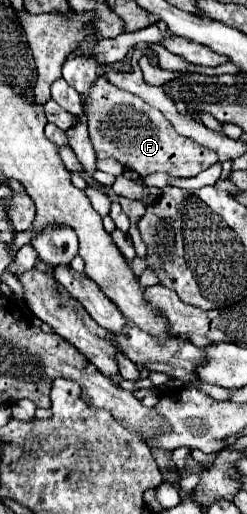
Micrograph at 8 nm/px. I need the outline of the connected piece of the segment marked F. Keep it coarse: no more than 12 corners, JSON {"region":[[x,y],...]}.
{"region":[[98,77],[90,141],[140,177],[196,177],[218,155]]}

